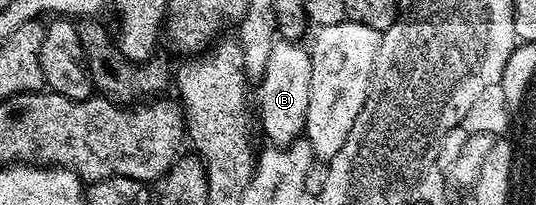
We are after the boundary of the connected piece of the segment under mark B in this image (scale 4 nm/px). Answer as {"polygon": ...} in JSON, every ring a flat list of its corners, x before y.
{"polygon":[[279,41,272,49,268,69,256,87,256,115,262,118,262,131,276,147,288,147,303,138,308,117,308,89,312,85,310,52,298,41]]}

